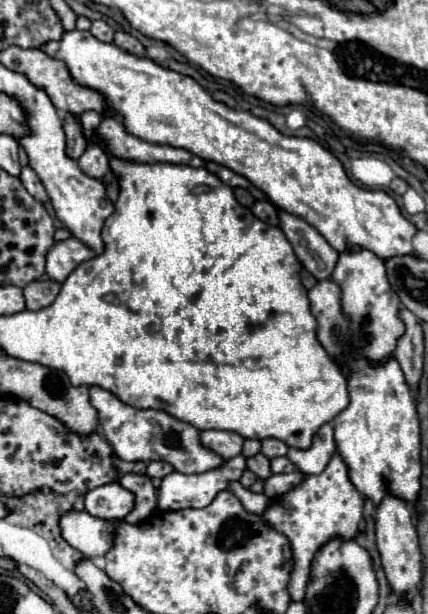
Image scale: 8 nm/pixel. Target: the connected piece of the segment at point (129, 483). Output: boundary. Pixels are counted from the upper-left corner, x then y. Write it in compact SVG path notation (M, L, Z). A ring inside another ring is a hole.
M124 474L120 478L120 484L126 490L134 492L134 496L136 496L136 506L124 520L128 524L144 522L150 516L150 512L156 508L156 490L154 490L150 478L148 476L140 476L140 474Z

